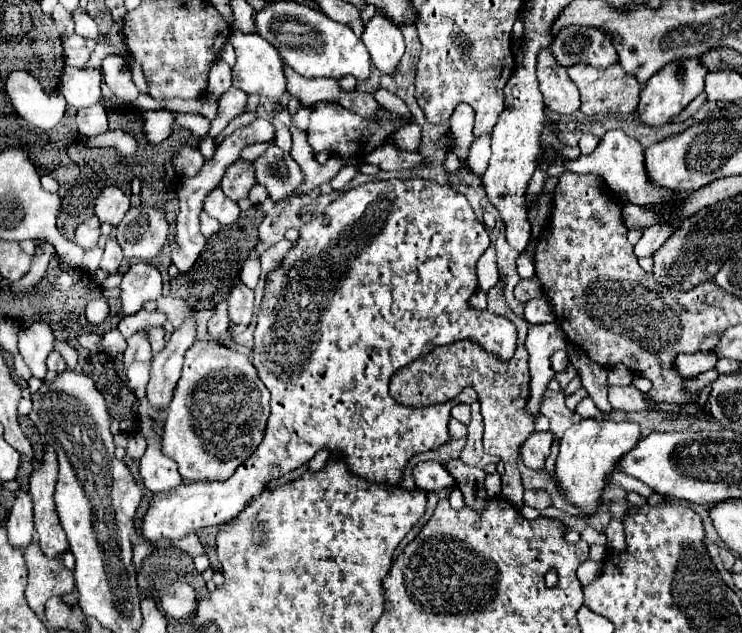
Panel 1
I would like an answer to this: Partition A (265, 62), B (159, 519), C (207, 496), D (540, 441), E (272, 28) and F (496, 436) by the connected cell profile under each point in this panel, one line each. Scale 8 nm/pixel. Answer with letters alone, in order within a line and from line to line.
A
B C
D
E
F

